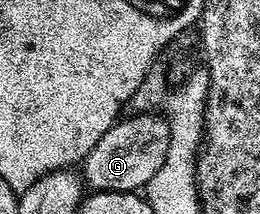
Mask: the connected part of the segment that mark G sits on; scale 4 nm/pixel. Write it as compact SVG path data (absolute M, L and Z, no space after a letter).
M140 111L135 114L137 117L125 116L117 120L116 124L110 127L110 131L106 131L106 135L102 135L98 143L94 143L94 147L82 162L82 176L89 190L101 193L135 193L147 187L150 179L158 175L158 167L166 163L166 151L170 147L170 127L163 116L155 117L152 113L155 112Z

